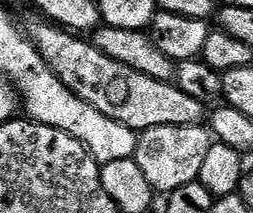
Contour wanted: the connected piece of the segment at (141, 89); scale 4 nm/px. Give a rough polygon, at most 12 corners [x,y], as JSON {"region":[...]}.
{"region":[[36,18],[51,70],[99,114],[140,134],[200,125],[206,105]]}

